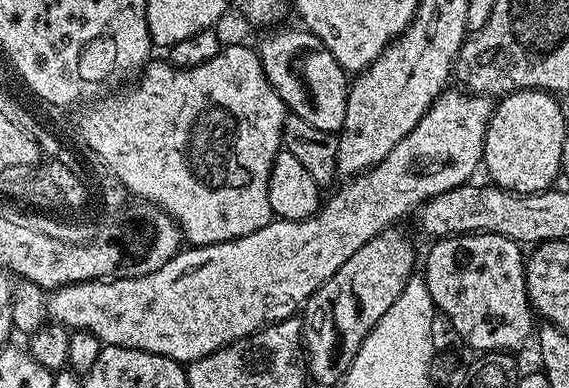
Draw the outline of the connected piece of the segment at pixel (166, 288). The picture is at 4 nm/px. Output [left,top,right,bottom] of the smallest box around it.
[46,90,495,366]

